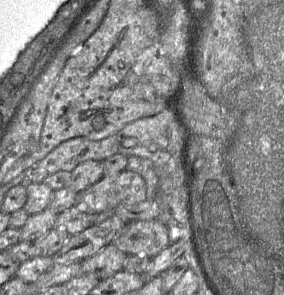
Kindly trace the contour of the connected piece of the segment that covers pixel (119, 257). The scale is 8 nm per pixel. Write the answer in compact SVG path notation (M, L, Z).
M113 243L81 262L81 273L96 274L99 279L110 277L123 269L127 254Z

